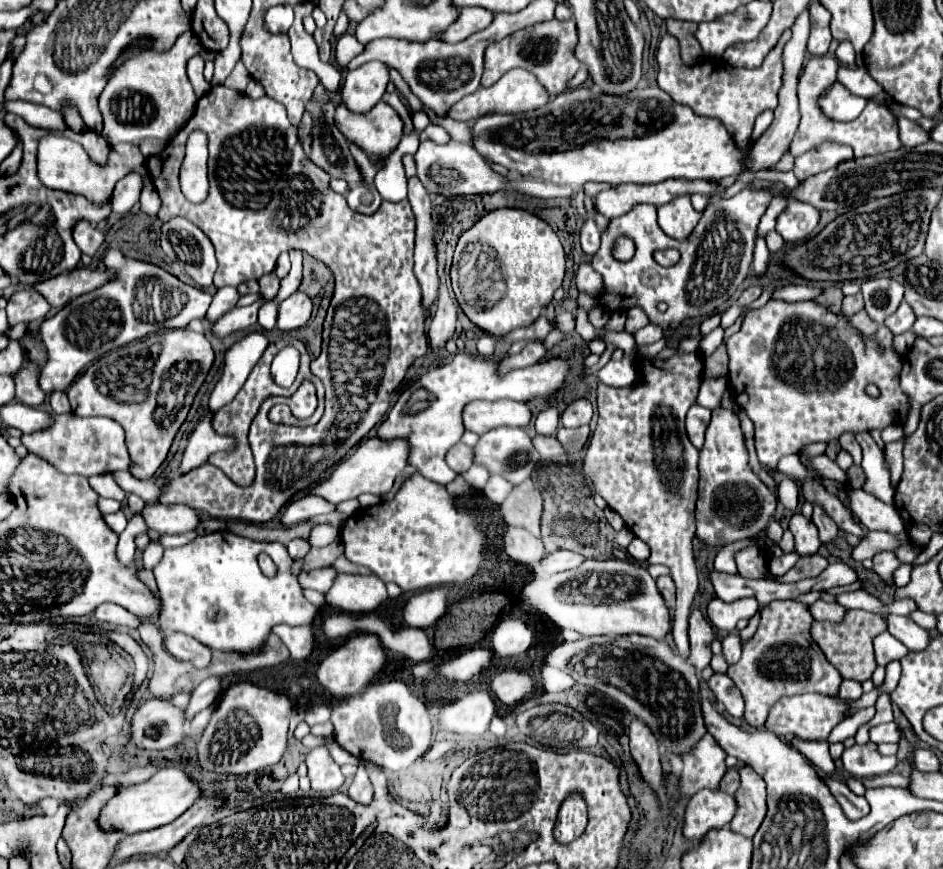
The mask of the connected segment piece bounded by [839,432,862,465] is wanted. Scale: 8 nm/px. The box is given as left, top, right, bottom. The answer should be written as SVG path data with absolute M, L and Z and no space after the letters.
M846 432L839 438L839 443L842 449L847 450L852 455L854 464L859 465L862 460L862 450L856 441L855 435Z

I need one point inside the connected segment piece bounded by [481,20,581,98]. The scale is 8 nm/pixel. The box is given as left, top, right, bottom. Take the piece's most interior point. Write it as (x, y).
(546, 49)

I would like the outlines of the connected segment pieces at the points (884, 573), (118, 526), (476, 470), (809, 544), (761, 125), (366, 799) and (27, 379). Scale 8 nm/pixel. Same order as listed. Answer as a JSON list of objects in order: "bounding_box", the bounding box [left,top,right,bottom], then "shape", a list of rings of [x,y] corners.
[{"bounding_box":[873,552,899,586],"shape":[[[880,552],[873,557],[873,570],[877,572],[877,576],[893,586],[893,570],[899,566],[899,560],[895,558],[895,552]]]},{"bounding_box":[103,510,127,534],"shape":[[[121,510],[115,512],[115,514],[103,514],[103,520],[117,534],[121,534],[125,530],[125,526],[127,526],[127,518],[125,518],[125,514]]]},{"bounding_box":[467,464,489,484],"shape":[[[473,464],[469,470],[467,470],[467,480],[469,482],[475,482],[475,484],[485,484],[489,480],[489,472],[487,468],[483,468],[481,464]]]},{"bounding_box":[789,512,821,556],"shape":[[[795,512],[789,520],[789,530],[795,536],[795,550],[799,556],[809,556],[815,554],[821,546],[821,540],[817,536],[817,528],[815,524],[805,518],[801,512]]]},{"bounding_box":[753,110,773,140],"shape":[[[773,110],[763,112],[763,114],[757,118],[757,122],[755,122],[755,128],[753,128],[753,140],[759,138],[759,136],[769,128],[771,122],[773,122]]]},{"bounding_box":[347,766,373,804],"shape":[[[361,766],[359,772],[355,774],[355,780],[353,780],[353,784],[351,784],[351,788],[349,788],[347,794],[349,794],[357,804],[371,804],[371,800],[373,800],[373,786],[371,786],[369,776],[367,776],[367,772],[365,772],[363,766]]]},{"bounding_box":[11,360,45,406],"shape":[[[25,360],[23,366],[11,374],[17,384],[17,400],[27,406],[41,406],[45,402],[45,392],[39,388],[41,366],[31,360]]]}]

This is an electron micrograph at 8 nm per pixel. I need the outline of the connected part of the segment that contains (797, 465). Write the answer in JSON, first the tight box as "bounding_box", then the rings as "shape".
{"bounding_box":[779,456,808,478],"shape":[[[787,456],[779,462],[779,470],[785,474],[785,476],[791,476],[791,478],[805,478],[808,476],[808,471],[804,466],[801,466],[801,462],[793,456]]]}

